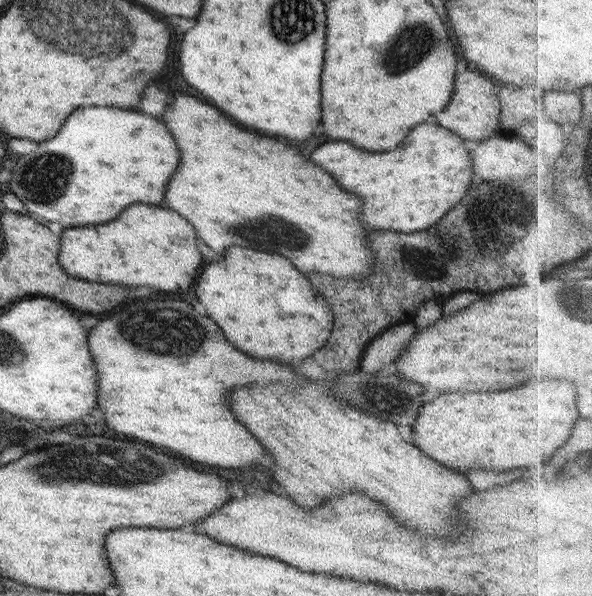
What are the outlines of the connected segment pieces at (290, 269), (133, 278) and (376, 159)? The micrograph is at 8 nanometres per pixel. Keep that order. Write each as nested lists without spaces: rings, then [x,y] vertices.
[[[228,248],[222,262],[204,266],[194,294],[206,306],[206,316],[210,316],[222,328],[228,342],[238,344],[238,350],[258,360],[278,358],[280,362],[290,362],[308,358],[314,354],[312,350],[318,350],[326,344],[332,330],[332,314],[328,302],[318,294],[310,280],[280,254],[264,254],[248,248]]]
[[[146,204],[128,206],[114,222],[66,228],[62,232],[58,262],[70,276],[86,282],[134,288],[148,286],[160,292],[188,290],[202,266],[202,258],[196,248],[196,234],[190,222],[174,214],[174,210]]]
[[[420,124],[410,130],[394,152],[364,152],[348,142],[326,142],[310,154],[310,160],[324,168],[344,190],[362,198],[360,220],[366,228],[416,232],[436,224],[460,202],[470,186],[470,154],[462,138],[436,124]]]

